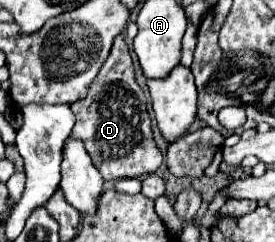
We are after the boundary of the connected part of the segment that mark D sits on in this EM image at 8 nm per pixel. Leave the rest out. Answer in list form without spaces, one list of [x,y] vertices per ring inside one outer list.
[[[121,34],[115,38],[111,54],[101,66],[99,76],[93,80],[89,94],[83,100],[71,104],[71,110],[77,116],[71,138],[81,140],[85,144],[103,180],[143,178],[147,174],[157,172],[157,168],[163,164],[163,154],[155,146],[151,134],[147,100],[143,90],[135,82],[133,62]]]

